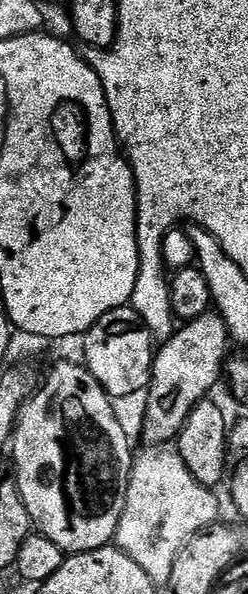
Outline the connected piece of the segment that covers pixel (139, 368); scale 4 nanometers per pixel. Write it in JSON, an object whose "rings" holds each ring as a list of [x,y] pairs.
{"rings":[[[130,306],[110,310],[83,337],[83,363],[88,373],[117,401],[136,396],[152,383],[154,337],[146,322]]]}

